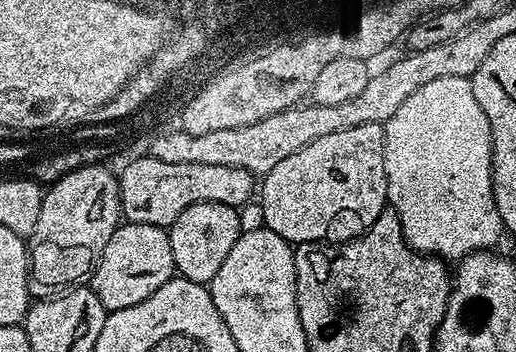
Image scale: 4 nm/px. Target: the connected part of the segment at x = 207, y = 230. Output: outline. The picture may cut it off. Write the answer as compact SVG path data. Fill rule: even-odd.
M196 203L188 207L188 211L180 211L180 219L176 219L168 227L172 243L172 259L175 270L201 285L206 285L220 271L224 259L228 259L228 251L232 251L232 243L243 231L238 218L239 210L233 205L224 203Z

